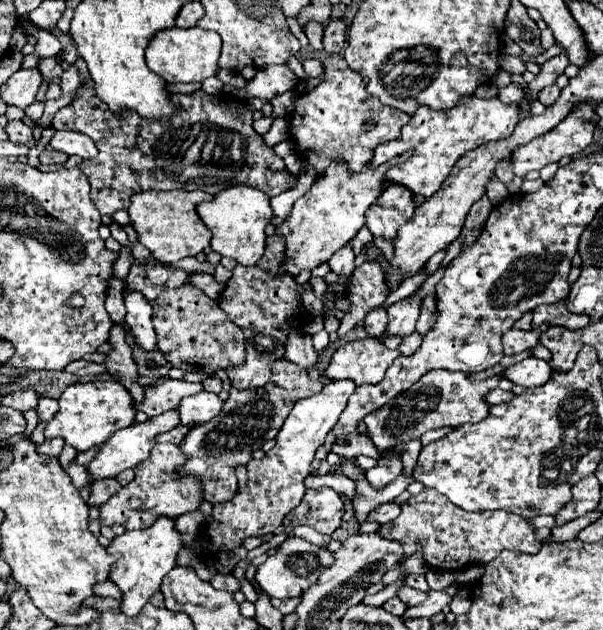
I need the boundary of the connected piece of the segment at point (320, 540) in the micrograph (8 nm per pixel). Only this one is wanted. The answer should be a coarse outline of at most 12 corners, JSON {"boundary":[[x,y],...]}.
{"boundary":[[305,525],[295,527],[293,534],[324,547],[331,536],[320,534]]}

